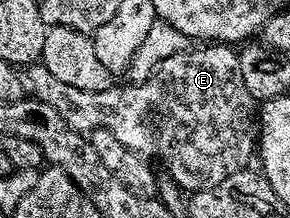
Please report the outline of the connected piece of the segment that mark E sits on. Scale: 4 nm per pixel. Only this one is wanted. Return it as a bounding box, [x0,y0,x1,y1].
[22,42,258,193]

